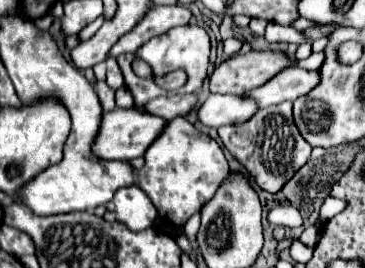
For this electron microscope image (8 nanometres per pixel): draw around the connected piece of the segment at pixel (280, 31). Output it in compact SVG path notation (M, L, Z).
M275 22L267 24L265 40L267 42L287 42L287 44L311 44L311 38L307 38L303 32L291 28L291 26L275 24Z

